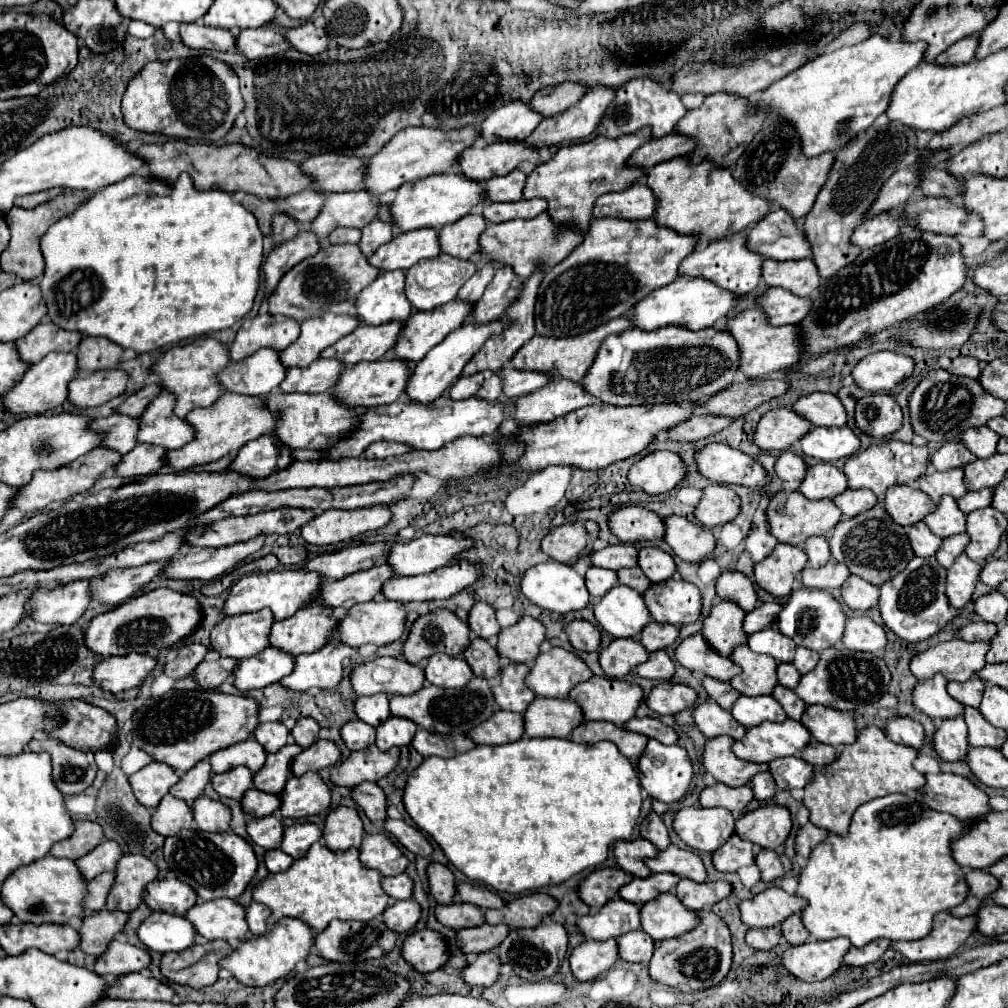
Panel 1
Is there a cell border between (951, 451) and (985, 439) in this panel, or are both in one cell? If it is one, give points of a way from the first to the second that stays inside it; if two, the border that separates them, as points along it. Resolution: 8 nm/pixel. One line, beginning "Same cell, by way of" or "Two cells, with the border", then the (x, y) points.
Two cells, with the border (959, 441), (961, 441), (961, 443), (966, 448), (968, 448), (968, 450), (972, 452), (972, 454), (977, 459)

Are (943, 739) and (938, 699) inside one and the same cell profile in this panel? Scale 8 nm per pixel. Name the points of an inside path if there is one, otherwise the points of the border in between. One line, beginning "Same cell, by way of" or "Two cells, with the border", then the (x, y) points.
Two cells, with the border (938, 722), (941, 722), (946, 718), (955, 718), (959, 715), (963, 715)

